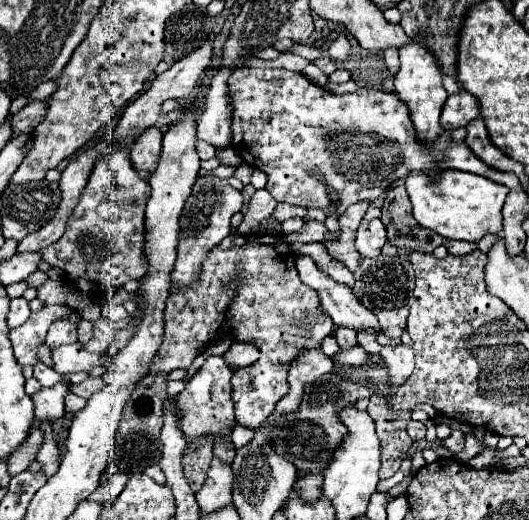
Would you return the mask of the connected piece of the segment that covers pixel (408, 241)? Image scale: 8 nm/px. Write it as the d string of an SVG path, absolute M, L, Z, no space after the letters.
M402 182L388 190L388 196L382 204L380 220L386 224L388 240L398 246L398 254L406 258L412 250L430 254L434 248L444 244L444 238L432 230L422 228L412 216L412 204Z

